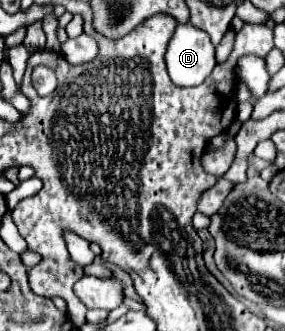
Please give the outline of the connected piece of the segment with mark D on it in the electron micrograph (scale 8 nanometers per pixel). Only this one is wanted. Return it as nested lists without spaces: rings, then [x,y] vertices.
[[[177,24],[165,52],[165,64],[177,86],[199,86],[215,68],[215,46],[207,32],[193,24]]]

